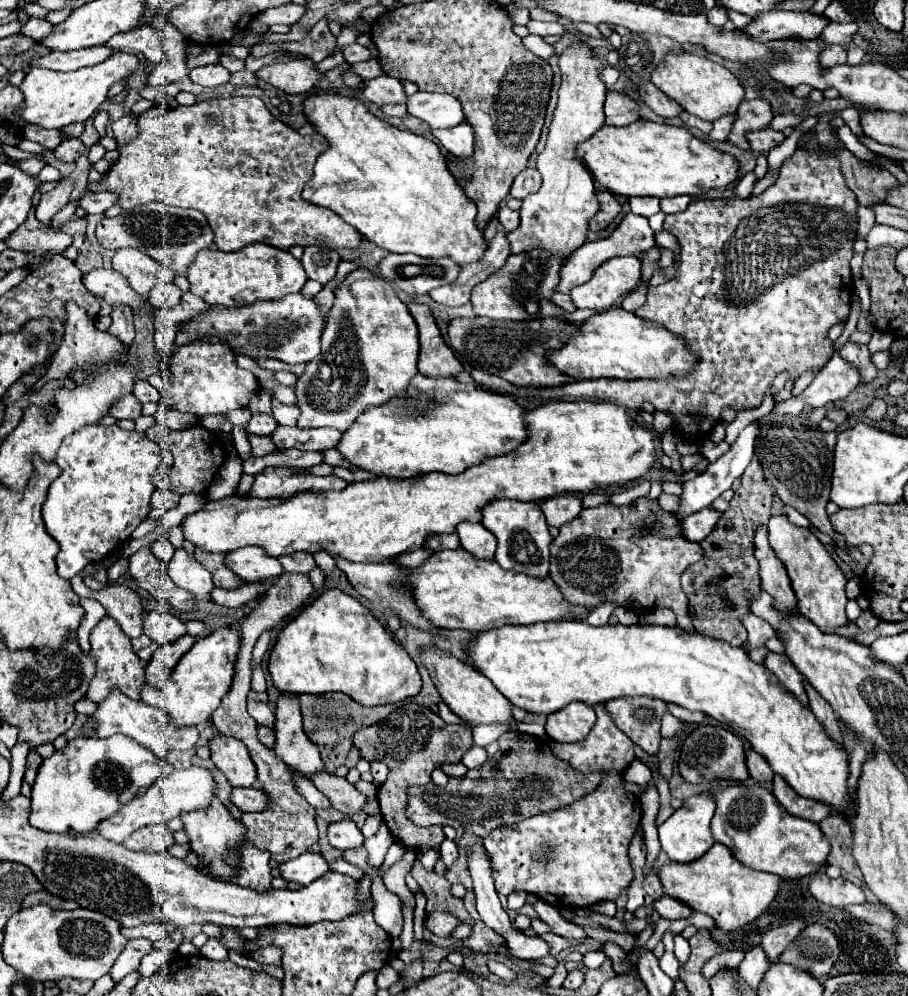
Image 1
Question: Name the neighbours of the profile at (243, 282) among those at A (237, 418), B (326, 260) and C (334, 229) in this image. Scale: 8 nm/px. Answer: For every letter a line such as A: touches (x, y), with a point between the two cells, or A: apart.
A: apart
B: touches (303, 269)
C: touches (249, 245)

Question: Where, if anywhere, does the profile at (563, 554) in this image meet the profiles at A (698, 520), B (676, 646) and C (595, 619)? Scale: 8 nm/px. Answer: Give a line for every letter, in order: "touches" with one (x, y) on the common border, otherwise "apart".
A: touches (684, 536)
B: touches (683, 630)
C: touches (603, 603)

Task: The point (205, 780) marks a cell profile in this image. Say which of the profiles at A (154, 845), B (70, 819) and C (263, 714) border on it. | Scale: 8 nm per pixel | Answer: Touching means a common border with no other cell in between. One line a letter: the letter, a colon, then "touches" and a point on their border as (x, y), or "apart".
A: touches (143, 826)
B: touches (118, 809)
C: apart

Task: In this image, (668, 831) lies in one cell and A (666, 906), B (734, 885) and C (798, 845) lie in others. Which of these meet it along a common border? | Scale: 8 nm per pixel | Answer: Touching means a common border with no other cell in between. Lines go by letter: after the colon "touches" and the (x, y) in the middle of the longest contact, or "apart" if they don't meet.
A: apart
B: touches (692, 860)
C: touches (712, 816)

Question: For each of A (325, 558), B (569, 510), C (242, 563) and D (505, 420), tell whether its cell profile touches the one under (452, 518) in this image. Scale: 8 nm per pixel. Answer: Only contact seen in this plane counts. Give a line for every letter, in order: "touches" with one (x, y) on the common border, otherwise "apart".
A: touches (325, 550)
B: touches (560, 494)
C: touches (253, 545)
D: touches (468, 466)

